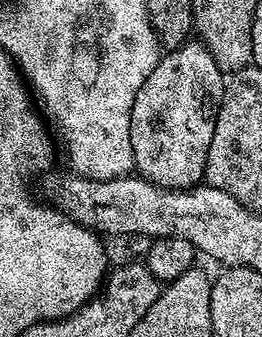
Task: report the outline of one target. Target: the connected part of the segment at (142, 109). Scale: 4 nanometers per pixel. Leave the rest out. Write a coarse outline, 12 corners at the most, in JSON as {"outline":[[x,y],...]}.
{"outline":[[200,40],[162,56],[131,107],[160,189],[204,178],[226,74]]}

